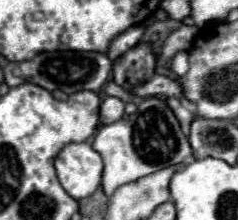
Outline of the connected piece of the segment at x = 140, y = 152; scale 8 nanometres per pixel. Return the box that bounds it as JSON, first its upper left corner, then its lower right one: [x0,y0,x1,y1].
[92,96,192,196]

